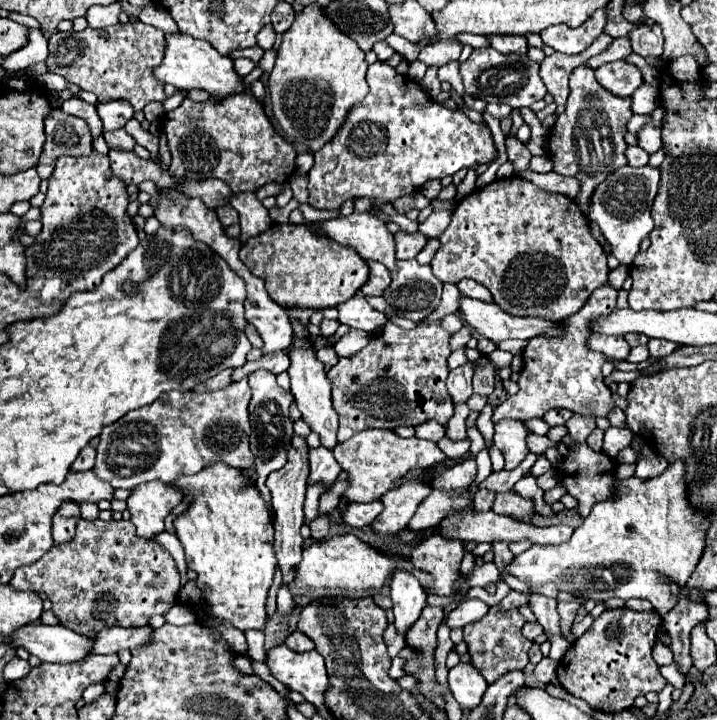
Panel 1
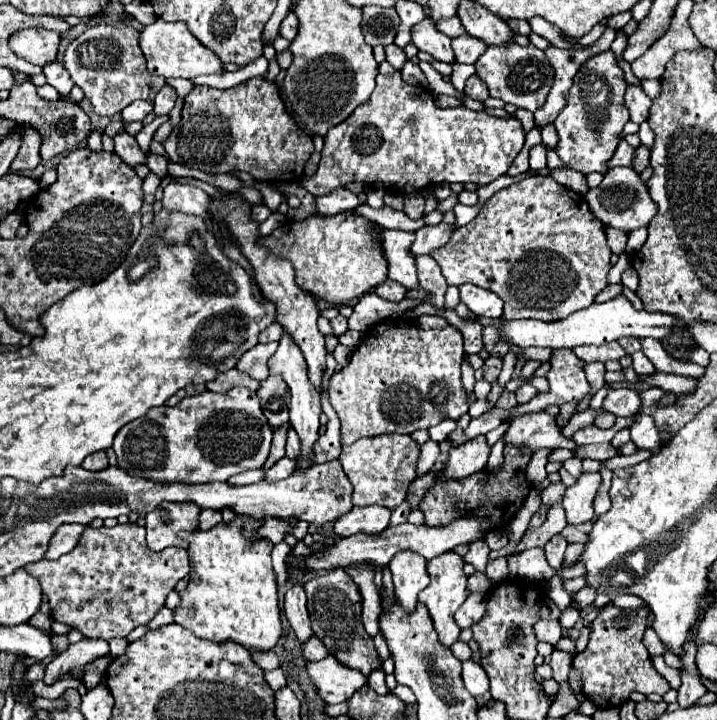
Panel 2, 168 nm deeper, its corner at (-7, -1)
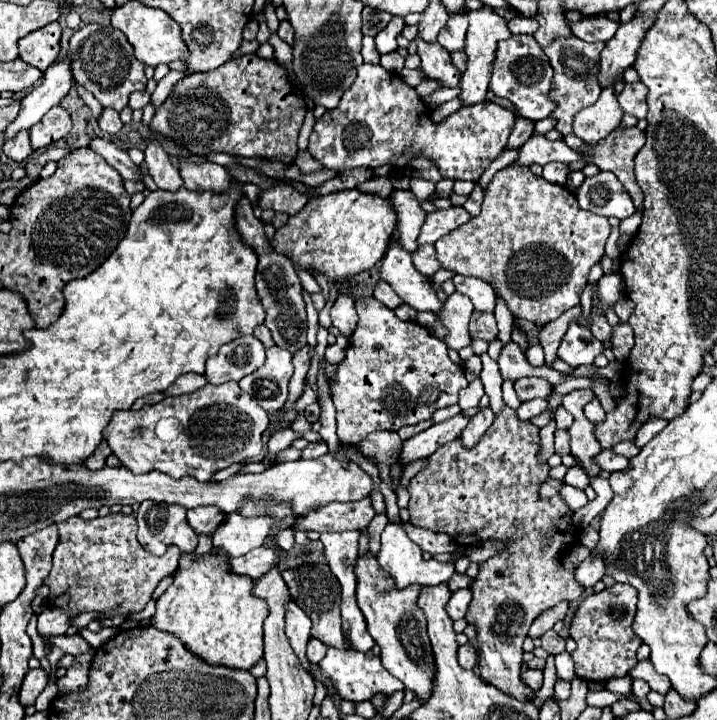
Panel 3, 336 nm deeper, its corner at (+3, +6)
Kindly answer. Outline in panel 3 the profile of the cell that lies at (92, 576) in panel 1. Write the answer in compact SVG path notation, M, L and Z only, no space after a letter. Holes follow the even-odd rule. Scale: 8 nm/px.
M108 514L94 520L72 516L58 522L60 542L54 550L54 566L44 580L48 586L48 604L64 610L68 616L98 612L98 622L114 616L130 616L144 610L158 582L174 574L180 560L180 548L168 546L166 554L152 556L136 540L136 520L130 514Z

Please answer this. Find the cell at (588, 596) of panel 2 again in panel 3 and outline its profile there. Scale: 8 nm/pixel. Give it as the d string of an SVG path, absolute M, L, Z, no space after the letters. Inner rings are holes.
M588 556L578 568L576 568L576 580L580 580L582 588L592 588L598 580L604 576L604 562L600 558Z

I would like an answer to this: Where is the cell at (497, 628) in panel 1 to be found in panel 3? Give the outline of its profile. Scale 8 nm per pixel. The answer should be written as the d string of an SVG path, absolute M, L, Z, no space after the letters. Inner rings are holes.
M504 408L492 428L480 438L480 444L472 450L464 450L460 444L460 438L456 438L452 444L440 446L432 456L428 466L418 472L410 484L410 524L434 530L434 532L446 532L456 538L460 544L470 544L470 532L474 532L476 540L504 540L508 542L508 548L492 558L488 562L480 564L480 572L470 584L472 590L472 604L468 608L466 622L476 626L476 642L478 642L478 668L480 678L486 684L492 684L494 688L514 696L516 700L528 702L532 688L524 684L520 678L520 666L522 666L522 642L528 634L530 624L538 614L544 610L556 606L562 600L576 600L584 590L576 582L574 572L564 570L558 566L560 558L576 544L578 528L572 524L572 510L562 502L560 496L554 496L550 500L538 498L538 486L548 476L548 464L540 464L536 454L540 448L538 438L538 426L524 424L518 420L516 412L512 408Z

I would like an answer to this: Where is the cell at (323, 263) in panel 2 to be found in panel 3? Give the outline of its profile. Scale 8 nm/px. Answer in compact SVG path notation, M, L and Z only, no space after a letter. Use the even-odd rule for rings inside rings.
M354 188L308 200L298 214L290 216L288 222L276 230L270 244L278 254L288 256L302 270L320 272L328 278L328 282L344 282L364 270L370 270L382 260L394 226L396 216L388 200L362 194Z

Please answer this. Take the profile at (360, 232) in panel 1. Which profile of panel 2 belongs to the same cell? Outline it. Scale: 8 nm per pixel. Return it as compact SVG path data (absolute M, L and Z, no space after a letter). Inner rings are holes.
M382 229L380 243L384 257L388 261L388 277L402 287L414 289L418 285L414 255L410 255L410 243L414 243L414 233L398 229Z

